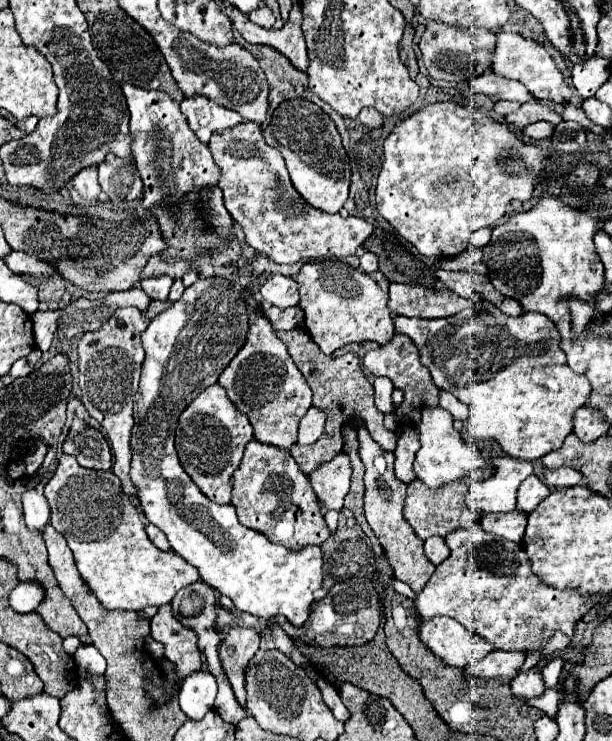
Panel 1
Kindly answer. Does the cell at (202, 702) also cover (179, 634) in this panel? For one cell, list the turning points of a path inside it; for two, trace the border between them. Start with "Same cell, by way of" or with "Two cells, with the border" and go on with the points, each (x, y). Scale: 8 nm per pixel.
Two cells, with the border (178, 687), (190, 673), (194, 673), (194, 671), (201, 670)

